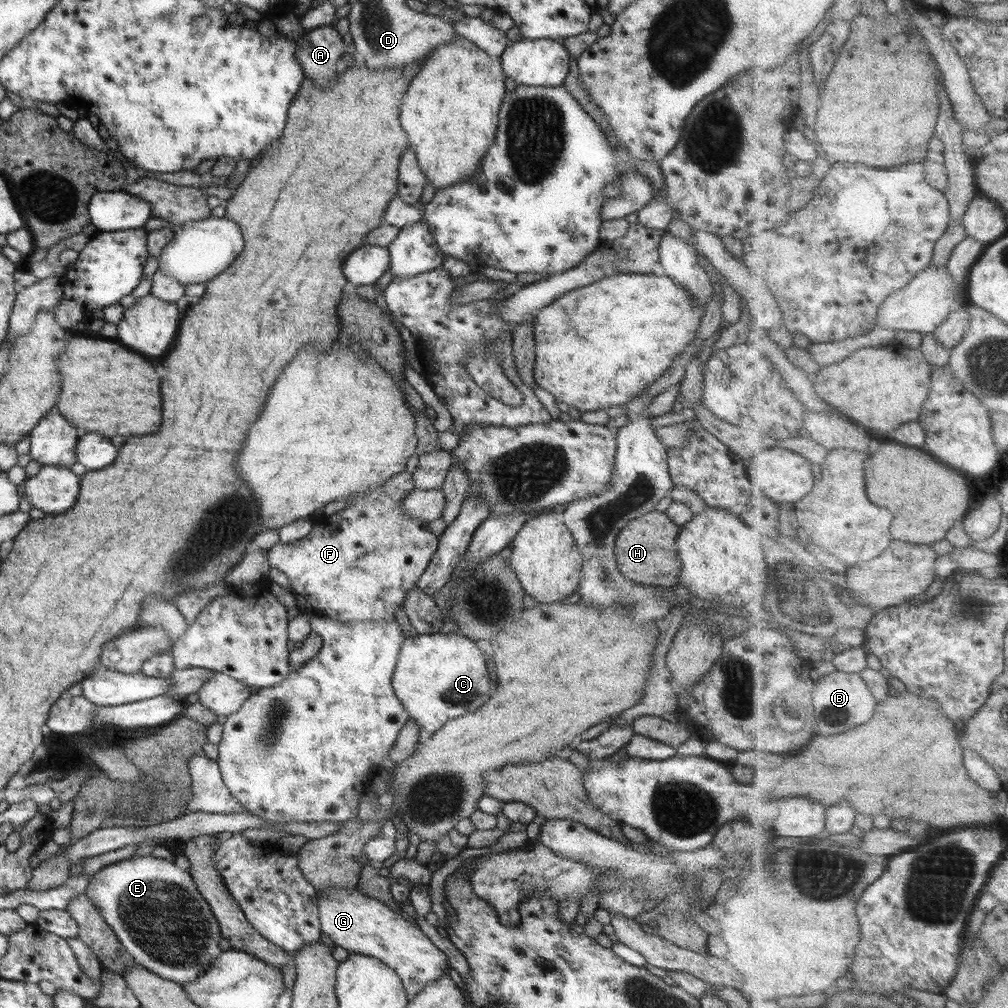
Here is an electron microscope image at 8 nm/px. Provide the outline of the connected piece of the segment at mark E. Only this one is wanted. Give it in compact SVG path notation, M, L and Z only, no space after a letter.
M150 855L103 866L102 870L92 875L84 892L134 961L164 980L182 986L190 985L198 977L202 977L214 963L214 959L223 952L218 946L223 939L220 926L210 905L198 890L192 875L178 868L172 861Z

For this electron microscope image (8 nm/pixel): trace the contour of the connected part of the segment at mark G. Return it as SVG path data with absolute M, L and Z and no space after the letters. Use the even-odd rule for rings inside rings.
M333 888L328 892L317 891L318 918L320 918L321 931L334 942L334 947L341 947L349 954L364 954L372 956L380 962L386 963L402 980L406 997L411 1001L420 990L423 990L428 984L438 981L442 975L454 975L448 957L418 926L405 916L392 910L391 906L380 902L375 898L370 898L354 888Z

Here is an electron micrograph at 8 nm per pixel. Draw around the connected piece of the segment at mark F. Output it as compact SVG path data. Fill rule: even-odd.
M407 470L396 474L380 486L370 487L362 494L348 496L348 508L323 517L323 522L314 524L311 533L292 543L278 543L268 551L268 564L286 574L293 592L306 599L315 614L336 621L372 622L373 620L395 620L398 608L403 608L406 595L430 565L438 548L439 537L422 522L400 510L406 495L415 490L413 476Z

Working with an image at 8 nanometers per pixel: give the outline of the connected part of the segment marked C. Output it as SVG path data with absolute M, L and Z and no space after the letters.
M462 633L420 634L402 643L391 685L408 716L418 721L429 735L446 721L478 710L490 698L486 656L475 640Z

